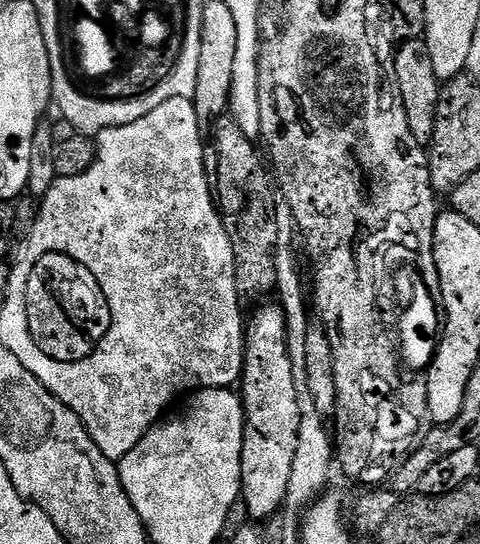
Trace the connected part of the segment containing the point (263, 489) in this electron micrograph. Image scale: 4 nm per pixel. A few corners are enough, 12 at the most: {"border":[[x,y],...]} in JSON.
{"border":[[279,303],[244,334],[242,508],[284,507],[300,403]]}

